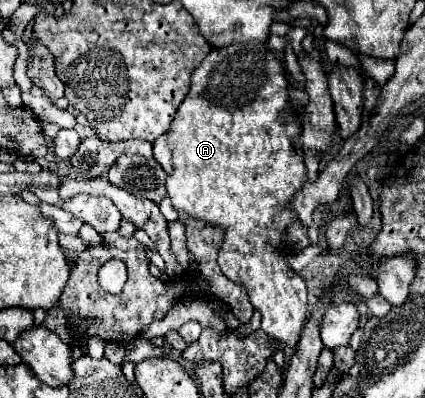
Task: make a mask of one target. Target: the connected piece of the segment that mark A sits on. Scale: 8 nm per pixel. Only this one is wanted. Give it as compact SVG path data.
M248 41L212 49L192 73L192 87L180 103L168 133L154 143L154 159L168 175L166 189L172 207L180 215L196 217L224 229L218 265L230 281L246 287L252 305L262 313L262 331L280 343L296 347L302 325L306 323L308 303L306 283L288 263L294 249L286 241L284 221L298 221L296 213L290 211L290 203L306 183L306 165L300 145L300 121L286 111L288 83L284 73L282 61L266 43Z

